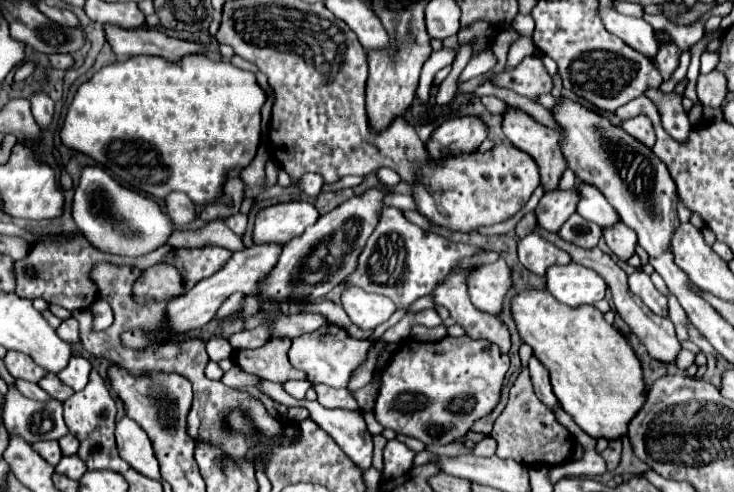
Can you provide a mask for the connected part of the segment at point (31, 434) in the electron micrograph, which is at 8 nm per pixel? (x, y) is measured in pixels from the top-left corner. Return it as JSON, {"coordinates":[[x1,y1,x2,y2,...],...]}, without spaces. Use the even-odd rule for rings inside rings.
{"coordinates":[[11,388,5,396,3,424,9,436,19,436,29,444,39,440,57,440,67,434,63,404,59,400,27,400,15,388]]}

